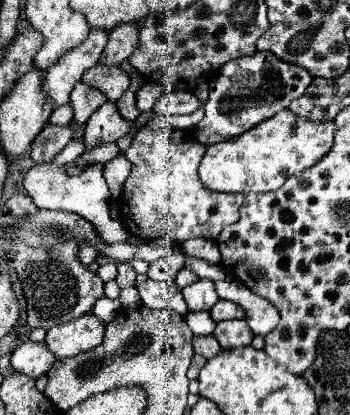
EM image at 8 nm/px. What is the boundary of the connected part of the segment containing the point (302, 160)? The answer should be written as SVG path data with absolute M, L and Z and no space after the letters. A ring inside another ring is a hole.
M283 110L265 120L265 124L257 124L257 128L237 136L237 140L209 146L199 166L199 178L203 186L217 192L249 194L277 190L289 176L313 166L329 152L333 130L333 122L311 122L295 116L291 110Z

